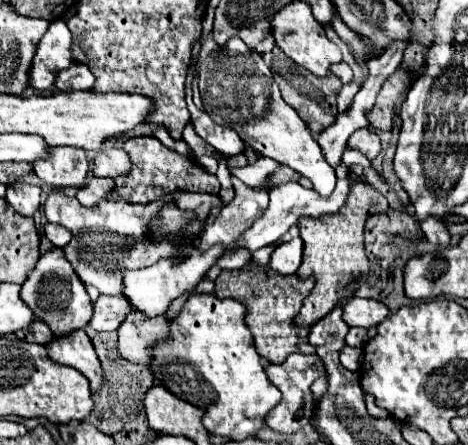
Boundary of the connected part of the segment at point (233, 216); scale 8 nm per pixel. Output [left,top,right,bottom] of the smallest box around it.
[200,175,268,251]

